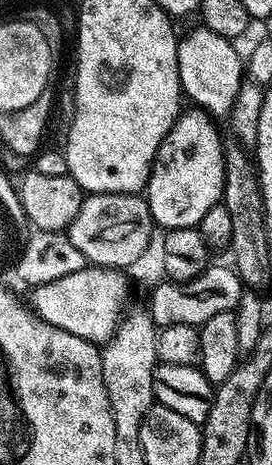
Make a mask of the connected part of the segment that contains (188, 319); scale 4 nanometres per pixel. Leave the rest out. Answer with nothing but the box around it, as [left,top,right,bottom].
[146,265,246,328]

